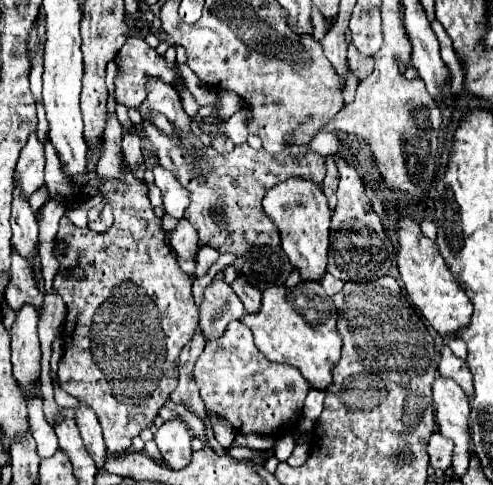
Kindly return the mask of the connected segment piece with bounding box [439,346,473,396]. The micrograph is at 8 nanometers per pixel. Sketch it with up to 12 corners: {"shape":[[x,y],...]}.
{"shape":[[449,346],[439,352],[441,376],[451,376],[473,394],[467,362],[455,356]]}

